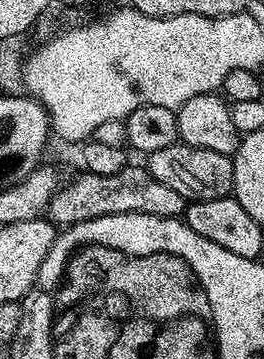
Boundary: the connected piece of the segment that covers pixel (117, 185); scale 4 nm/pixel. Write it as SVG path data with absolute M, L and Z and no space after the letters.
M129 164L117 176L97 176L86 172L80 173L80 178L76 182L64 185L51 198L50 204L47 205L45 214L50 221L54 222L56 227L66 228L75 226L85 220L93 220L101 216L110 214L144 214L145 216L161 216L162 218L178 218L183 211L187 209L188 201L181 196L181 192L173 192L173 188L168 188L148 172L146 165Z

